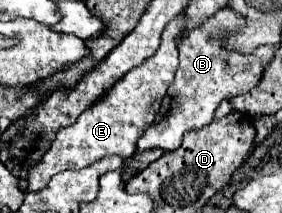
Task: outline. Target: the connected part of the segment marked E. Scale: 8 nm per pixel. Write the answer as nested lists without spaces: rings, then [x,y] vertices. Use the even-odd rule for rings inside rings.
[[[175,17],[161,35],[161,45],[149,59],[143,61],[143,65],[131,69],[123,79],[117,81],[117,87],[105,97],[105,103],[97,103],[97,107],[89,107],[85,113],[79,115],[79,119],[63,127],[55,141],[51,143],[49,151],[43,155],[43,159],[29,169],[29,187],[27,191],[37,191],[41,187],[47,187],[49,179],[65,169],[85,169],[93,165],[95,161],[107,157],[107,155],[119,155],[125,161],[129,161],[137,149],[137,139],[143,135],[143,131],[155,121],[155,115],[159,113],[161,101],[167,93],[167,87],[173,83],[173,75],[179,67],[177,59],[177,35],[183,27],[183,17]]]

